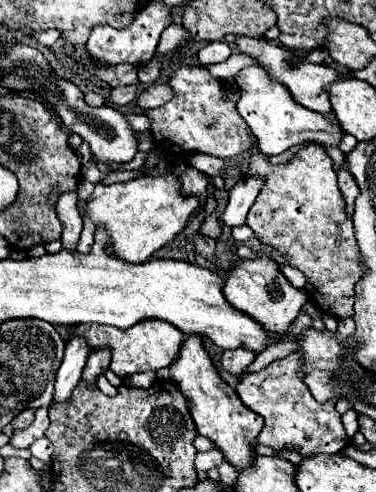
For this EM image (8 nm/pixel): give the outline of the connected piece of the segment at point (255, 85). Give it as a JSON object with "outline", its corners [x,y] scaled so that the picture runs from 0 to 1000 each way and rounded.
{"outline":[[[681,132],[644,138],[628,154],[628,171],[638,179],[638,203],[628,220],[638,236],[654,244],[654,252],[665,256],[670,272],[681,276],[686,301],[702,313],[718,313],[718,317],[750,313],[755,305],[787,293],[803,293],[809,285],[846,289],[856,297],[883,297],[883,301],[899,301],[899,293],[910,289],[915,268],[904,252],[894,252],[888,244],[872,244],[862,232],[846,232],[798,215],[766,187],[766,179],[750,167],[729,163],[718,150],[707,150],[707,142]]]}

